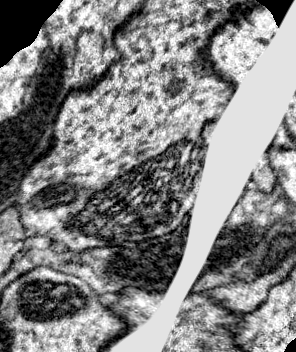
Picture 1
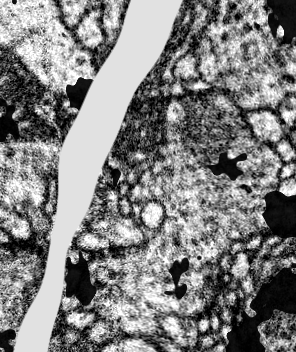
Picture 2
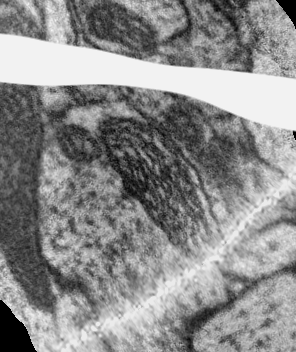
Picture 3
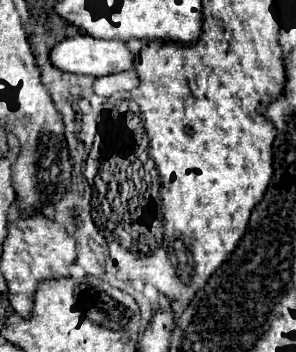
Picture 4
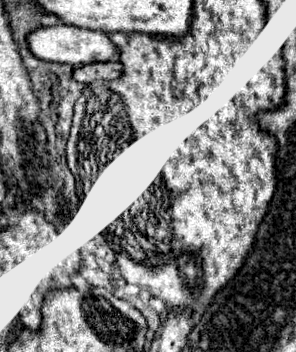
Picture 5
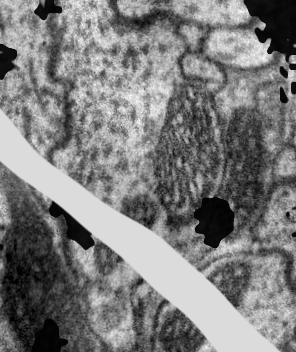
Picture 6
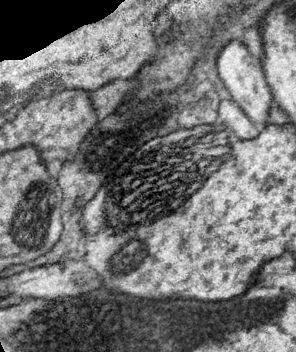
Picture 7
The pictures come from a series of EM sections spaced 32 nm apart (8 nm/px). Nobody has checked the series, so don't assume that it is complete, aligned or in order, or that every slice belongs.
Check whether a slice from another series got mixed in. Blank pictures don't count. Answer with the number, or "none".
2

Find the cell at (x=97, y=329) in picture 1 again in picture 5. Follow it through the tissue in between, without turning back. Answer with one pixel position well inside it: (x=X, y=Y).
(x=89, y=344)

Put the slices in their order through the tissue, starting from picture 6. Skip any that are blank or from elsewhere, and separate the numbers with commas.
6, 1, 7, 3, 5, 4

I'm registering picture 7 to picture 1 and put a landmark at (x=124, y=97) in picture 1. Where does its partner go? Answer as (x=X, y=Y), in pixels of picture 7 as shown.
(x=252, y=233)

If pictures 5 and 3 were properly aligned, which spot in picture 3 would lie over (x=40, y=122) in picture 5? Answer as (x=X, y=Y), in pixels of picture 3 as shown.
(x=232, y=188)

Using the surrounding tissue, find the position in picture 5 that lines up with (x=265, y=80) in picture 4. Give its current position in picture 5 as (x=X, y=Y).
(x=270, y=92)

